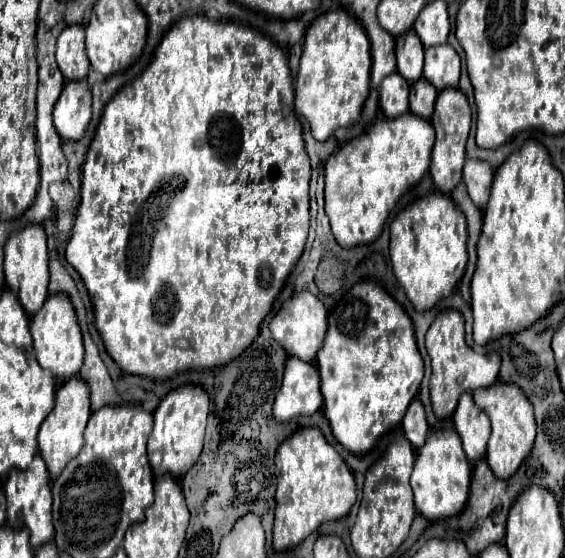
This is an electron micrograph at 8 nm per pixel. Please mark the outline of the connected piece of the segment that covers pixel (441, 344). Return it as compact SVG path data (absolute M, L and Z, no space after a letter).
M444 311L440 313L426 333L426 349L432 359L432 379L430 379L430 399L436 419L446 419L454 413L458 405L458 397L466 391L474 391L478 387L490 387L498 379L500 357L494 355L476 355L472 347L466 345L464 339L464 317L460 311Z

